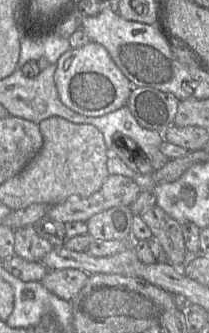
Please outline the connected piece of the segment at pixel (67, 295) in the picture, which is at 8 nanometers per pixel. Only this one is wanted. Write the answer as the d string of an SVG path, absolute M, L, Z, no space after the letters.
M54 269L49 270L40 282L59 298L71 301L84 287L88 277L88 273L79 269Z

